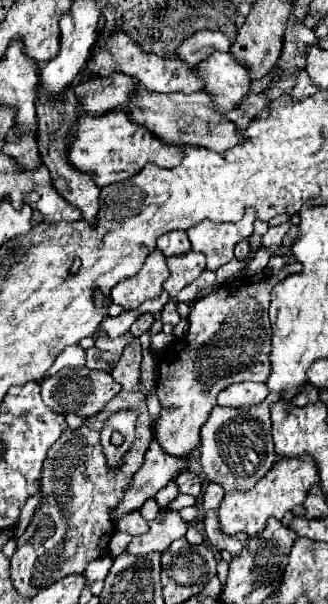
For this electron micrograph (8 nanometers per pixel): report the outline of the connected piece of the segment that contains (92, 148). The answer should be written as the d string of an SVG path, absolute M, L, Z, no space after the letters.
M114 110L104 116L80 116L76 122L76 132L72 132L72 148L70 148L70 160L80 168L82 172L88 172L92 180L100 188L110 186L114 182L122 182L132 178L140 168L146 164L156 164L160 168L174 168L182 162L182 150L164 146L160 140L152 136L146 128L140 128L138 124L132 124L124 110Z

